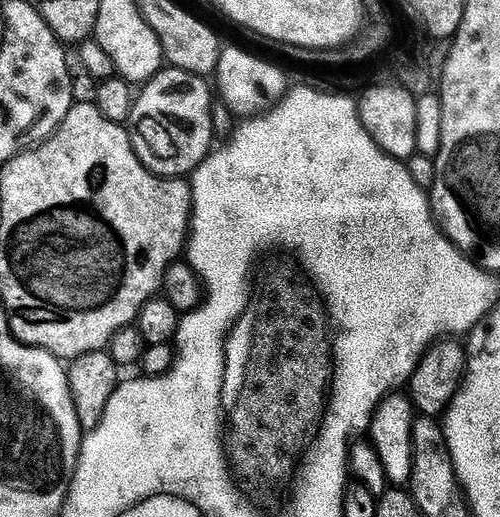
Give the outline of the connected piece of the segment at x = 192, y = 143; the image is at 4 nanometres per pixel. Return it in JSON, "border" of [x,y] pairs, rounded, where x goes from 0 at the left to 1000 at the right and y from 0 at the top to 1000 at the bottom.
{"border":[[[344,128],[324,130],[322,137],[272,180],[256,238],[270,250],[272,269],[280,277],[284,271],[292,290],[306,300],[296,304],[294,315],[312,340],[376,342],[392,333],[418,304],[418,296],[428,292],[426,186],[430,193],[428,172],[412,149],[392,147]]]}

